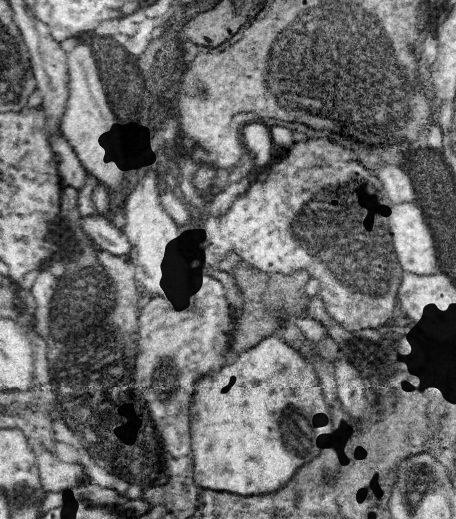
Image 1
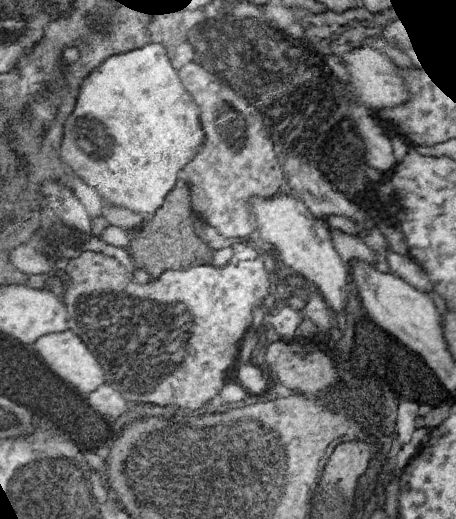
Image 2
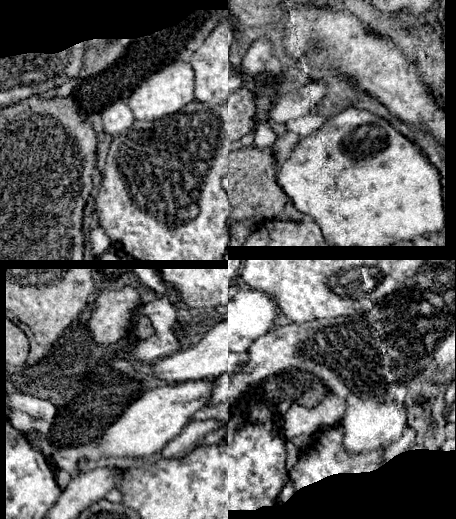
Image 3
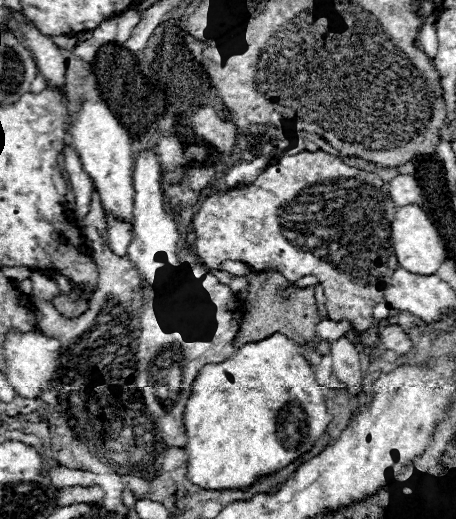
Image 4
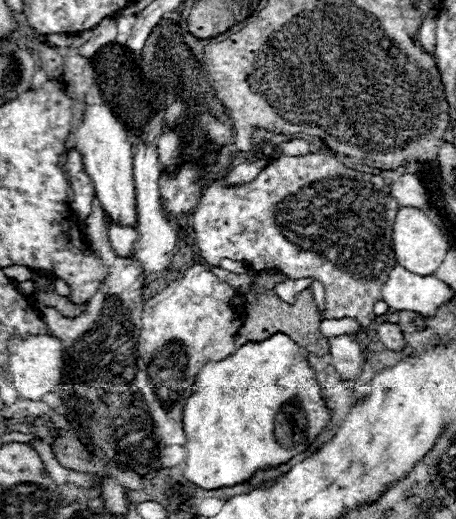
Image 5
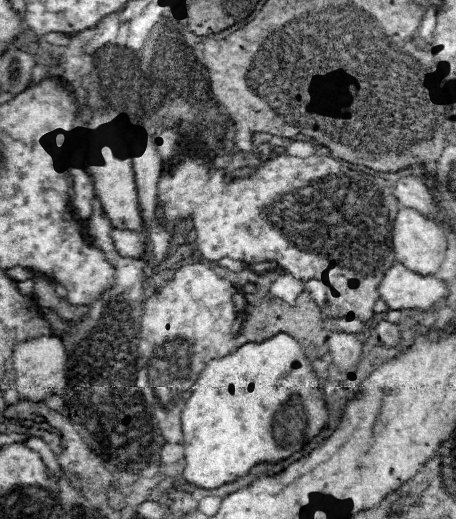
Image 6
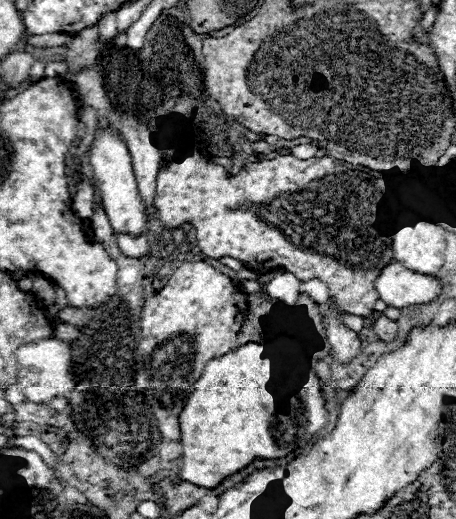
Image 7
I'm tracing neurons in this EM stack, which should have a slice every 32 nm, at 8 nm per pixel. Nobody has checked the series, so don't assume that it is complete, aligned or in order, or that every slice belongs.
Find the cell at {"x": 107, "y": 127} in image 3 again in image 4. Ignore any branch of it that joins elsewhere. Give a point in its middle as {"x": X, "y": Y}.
{"x": 403, "y": 189}

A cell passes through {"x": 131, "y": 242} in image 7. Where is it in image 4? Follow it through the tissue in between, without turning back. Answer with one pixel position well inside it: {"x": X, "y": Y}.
{"x": 120, "y": 234}

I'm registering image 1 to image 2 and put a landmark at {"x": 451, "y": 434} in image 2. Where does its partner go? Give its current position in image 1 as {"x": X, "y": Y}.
{"x": 107, "y": 4}

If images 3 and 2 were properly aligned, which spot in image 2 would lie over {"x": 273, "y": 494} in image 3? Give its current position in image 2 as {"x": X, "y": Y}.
{"x": 455, "y": 161}

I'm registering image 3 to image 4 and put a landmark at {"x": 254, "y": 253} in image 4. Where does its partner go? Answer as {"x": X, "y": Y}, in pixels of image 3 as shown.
{"x": 215, "y": 245}

